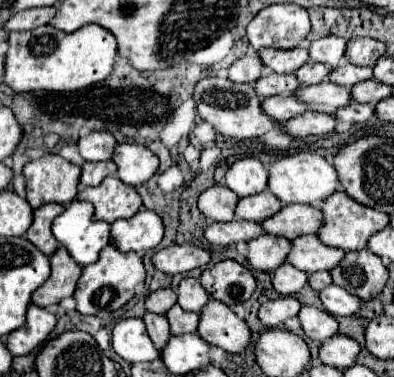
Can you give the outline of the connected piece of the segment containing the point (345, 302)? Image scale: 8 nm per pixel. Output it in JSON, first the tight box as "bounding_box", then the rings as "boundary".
{"bounding_box":[320,284,364,316],"boundary":[[[332,284],[328,288],[324,288],[320,292],[322,304],[326,308],[326,312],[330,312],[332,316],[352,316],[352,314],[360,314],[364,300],[360,300],[354,294],[348,294],[346,290],[342,290],[340,286]]]}

